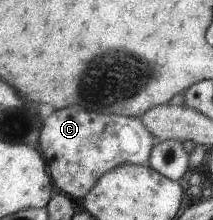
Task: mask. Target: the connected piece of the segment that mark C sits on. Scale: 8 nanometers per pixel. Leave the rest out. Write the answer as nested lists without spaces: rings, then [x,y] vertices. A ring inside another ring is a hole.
[[[77,104],[53,110],[41,122],[37,150],[46,163],[55,187],[71,199],[82,199],[93,182],[113,167],[146,163],[151,148],[159,142],[145,129],[138,117],[90,112]]]

